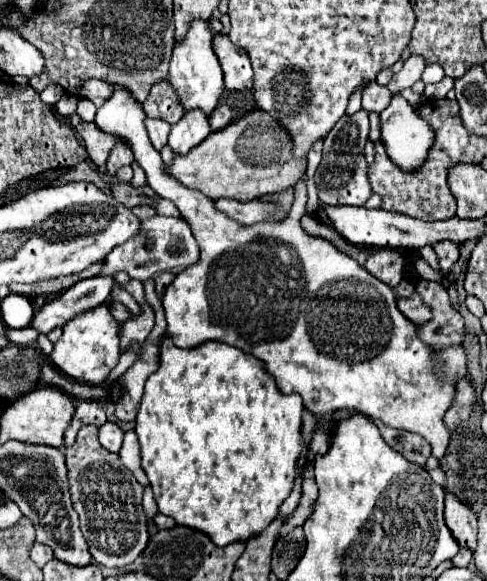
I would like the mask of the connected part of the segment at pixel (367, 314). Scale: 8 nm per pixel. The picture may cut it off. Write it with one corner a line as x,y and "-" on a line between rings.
117,87
113,99
107,99
95,115
95,123
101,131
123,137
129,143
135,153
135,161
145,169
151,189
159,197
171,199
177,205
201,247
201,259
177,273
163,295
167,335
173,337
173,343
189,349
205,341
223,341
243,349
245,353
265,361
267,371
277,379
281,391
299,393
305,407
317,417
337,409
357,409
383,421
387,427
423,435
433,447
433,457
441,459
449,443
443,415
453,399
453,383
455,379
469,375
465,351
461,347
449,347
449,351
441,351
439,355
445,365
435,365
433,359
437,353
429,351
429,347
417,339
417,327
397,309
393,289
375,279
361,263
339,251
331,241
305,233
299,219
307,205
307,173
293,187
297,191
297,199
285,219
263,221
247,227
217,211
213,201
205,199
199,191
181,187
181,183
165,175
161,155
149,143
143,119
143,107
121,87

